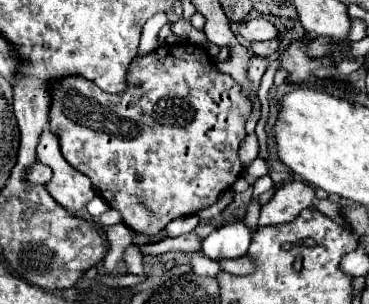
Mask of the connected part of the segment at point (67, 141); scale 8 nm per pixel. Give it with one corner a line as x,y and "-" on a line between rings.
172,43
172,45
162,45
156,51
150,51
146,55
138,55
132,61
132,71
128,73
128,91
120,93
120,95
108,95
104,93
96,83
90,83
86,77
82,75
68,75
62,77
54,83
50,83
50,131
58,137
60,141
60,149
64,159
78,171
82,171
84,175
88,175
92,179
92,185
96,187
96,193
106,199
106,203
110,207
116,207
122,215
122,221
126,227
130,227
134,233
144,233
146,237
154,239
160,235
160,231
176,217
186,217
186,215
196,215
202,209
210,207
216,203
216,199
220,197
222,191
230,189
236,179
242,175
244,167
242,161
238,157
238,149
240,143
246,137
244,131
244,123
250,117
252,105
248,101
248,95
242,91
242,87
228,75
216,71
212,57
208,55
208,51
202,45
194,45
194,43

